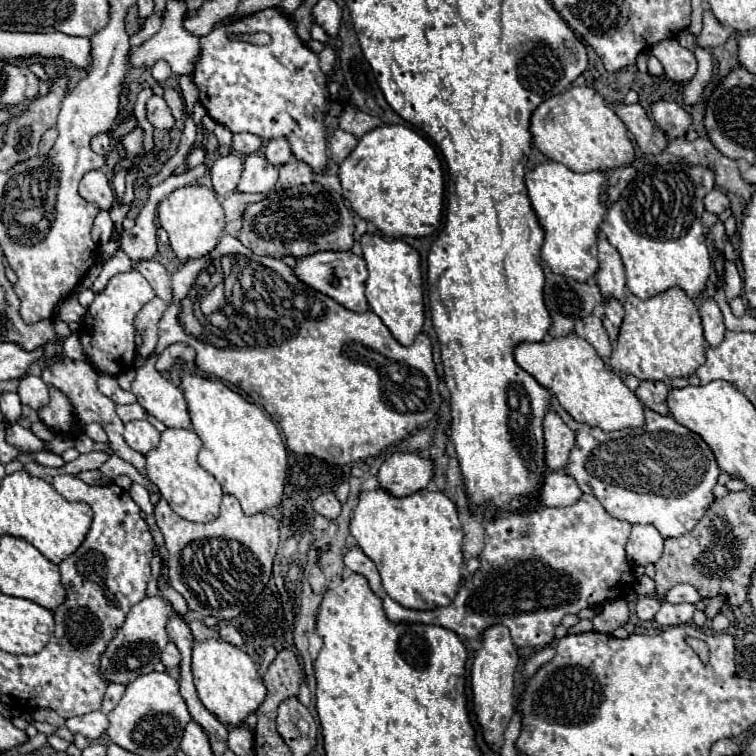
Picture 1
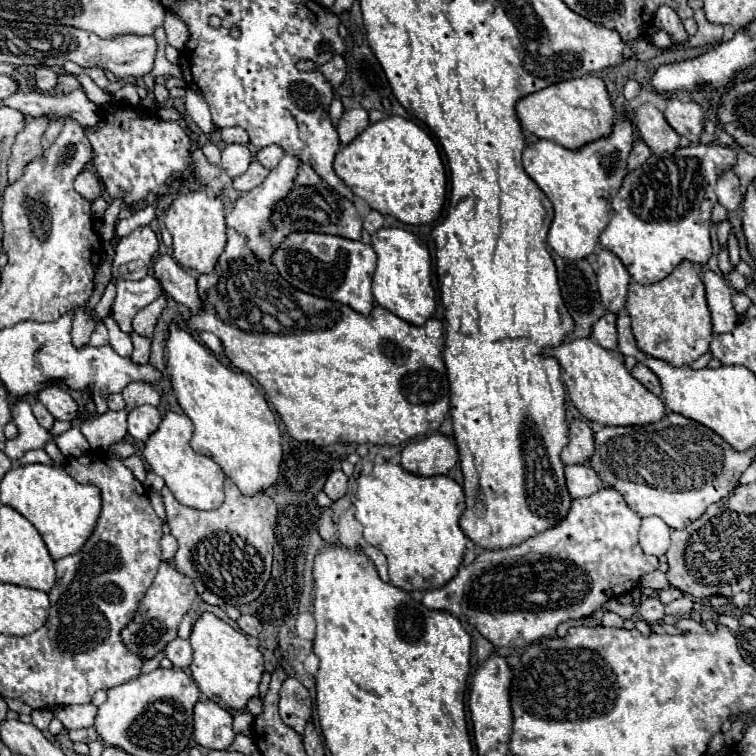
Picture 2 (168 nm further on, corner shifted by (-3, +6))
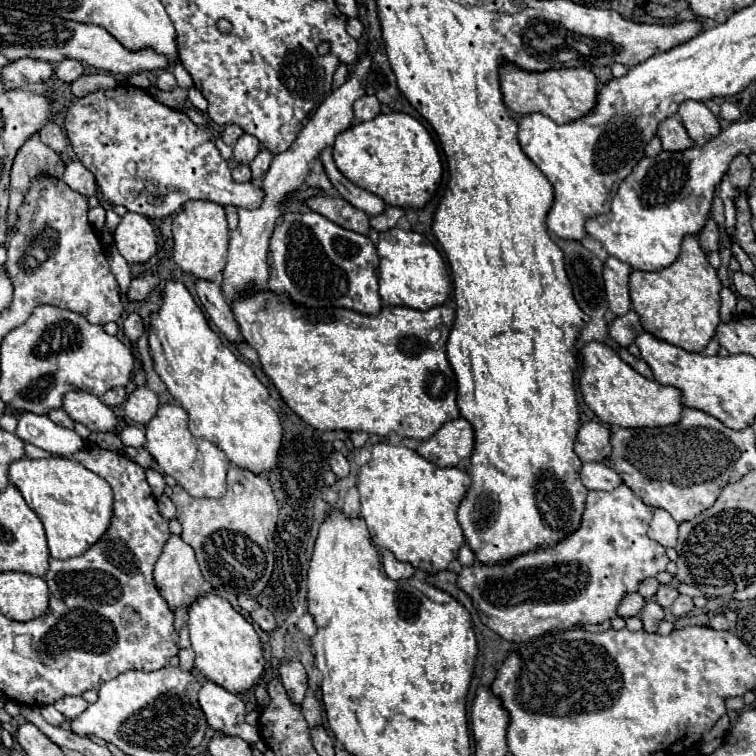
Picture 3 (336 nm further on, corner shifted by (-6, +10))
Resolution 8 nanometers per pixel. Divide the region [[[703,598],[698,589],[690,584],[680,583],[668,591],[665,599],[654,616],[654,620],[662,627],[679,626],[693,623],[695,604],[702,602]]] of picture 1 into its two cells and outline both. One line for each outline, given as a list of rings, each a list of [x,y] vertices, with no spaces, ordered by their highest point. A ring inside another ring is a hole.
[[[680,583],[668,591],[665,600],[672,604],[690,603],[695,605],[698,604],[698,602],[702,602],[703,598],[700,596],[700,593],[698,593],[698,589],[695,589],[694,586]]]
[[[665,599],[654,616],[654,620],[662,627],[679,626],[693,623],[693,615],[696,608],[690,603],[672,604]]]

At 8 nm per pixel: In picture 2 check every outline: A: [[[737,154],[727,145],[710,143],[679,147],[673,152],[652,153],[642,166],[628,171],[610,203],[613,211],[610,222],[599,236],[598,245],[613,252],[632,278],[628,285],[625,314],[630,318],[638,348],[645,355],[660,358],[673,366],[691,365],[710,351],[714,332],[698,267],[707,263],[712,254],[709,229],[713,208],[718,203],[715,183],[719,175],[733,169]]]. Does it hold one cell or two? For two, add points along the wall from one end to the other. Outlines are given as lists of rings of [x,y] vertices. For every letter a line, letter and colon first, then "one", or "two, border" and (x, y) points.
A: two, border (698, 266), (689, 259), (683, 259), (665, 277), (658, 281), (647, 284), (632, 281)

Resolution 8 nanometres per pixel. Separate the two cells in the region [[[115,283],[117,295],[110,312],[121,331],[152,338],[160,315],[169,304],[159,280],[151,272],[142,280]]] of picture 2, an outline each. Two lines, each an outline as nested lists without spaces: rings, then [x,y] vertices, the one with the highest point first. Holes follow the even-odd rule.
[[[153,272],[142,280],[117,280],[115,283],[117,295],[110,312],[121,331],[131,333],[133,317],[158,296],[162,296],[164,290]]]
[[[163,294],[162,296],[158,296],[149,306],[145,306],[145,308],[139,310],[133,317],[132,332],[136,332],[141,336],[147,336],[147,338],[152,338],[160,315],[169,304],[167,299],[167,296]]]

